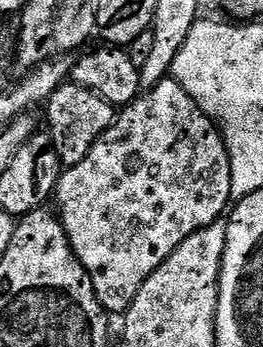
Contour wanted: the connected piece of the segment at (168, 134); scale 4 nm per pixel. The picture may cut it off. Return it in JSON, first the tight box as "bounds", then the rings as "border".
{"bounds":[61,78,232,314],"border":[[[172,78],[164,79],[156,87],[143,91],[139,99],[125,105],[124,112],[126,112],[126,160],[108,161],[106,180],[96,181],[94,192],[80,193],[74,200],[74,213],[71,216],[63,215],[61,217],[74,256],[84,266],[88,278],[92,278],[96,298],[110,314],[115,314],[114,312],[125,314],[132,306],[136,294],[140,294],[140,286],[144,286],[144,282],[148,282],[148,278],[152,278],[152,274],[156,274],[156,270],[160,270],[160,266],[168,256],[196,230],[204,230],[204,226],[219,223],[227,215],[232,204],[232,166],[222,132],[218,129],[217,124],[208,118],[208,114],[204,114],[204,110],[200,110],[200,106],[196,106],[196,102],[186,93],[184,86],[180,86]]]}

